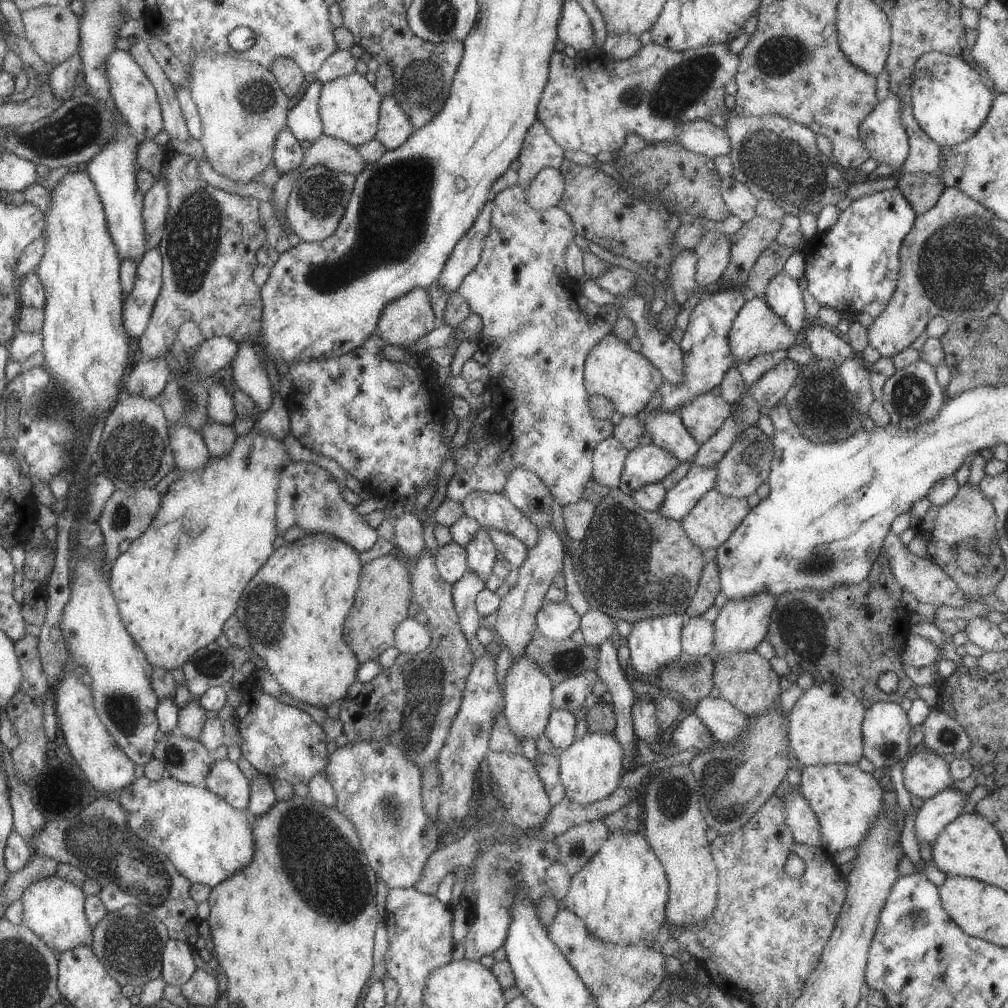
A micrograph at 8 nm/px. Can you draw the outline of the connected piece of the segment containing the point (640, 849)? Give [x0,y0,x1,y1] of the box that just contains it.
[565,831,668,945]

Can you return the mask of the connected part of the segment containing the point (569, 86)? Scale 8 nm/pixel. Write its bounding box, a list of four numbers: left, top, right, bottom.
[537,42,739,156]

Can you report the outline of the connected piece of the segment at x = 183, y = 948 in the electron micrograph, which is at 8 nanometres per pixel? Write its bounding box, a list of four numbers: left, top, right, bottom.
[160,939,196,987]

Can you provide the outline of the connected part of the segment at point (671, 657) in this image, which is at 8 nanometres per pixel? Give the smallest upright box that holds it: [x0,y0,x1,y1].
[623,613,685,677]

